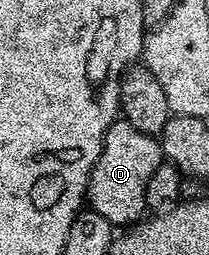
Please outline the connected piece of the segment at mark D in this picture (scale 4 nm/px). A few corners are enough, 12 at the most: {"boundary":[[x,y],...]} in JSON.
{"boundary":[[116,119],[86,203],[112,226],[144,215],[165,157],[156,137]]}

